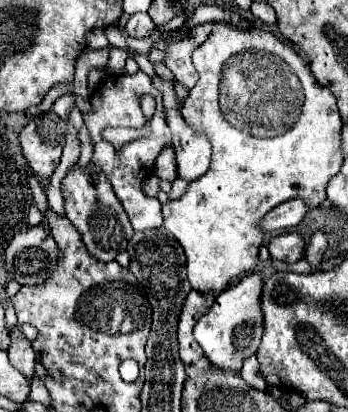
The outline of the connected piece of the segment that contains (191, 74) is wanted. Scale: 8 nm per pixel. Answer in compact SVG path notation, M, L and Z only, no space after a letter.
M201 24L195 26L187 38L183 38L181 42L171 42L169 50L165 50L165 66L173 72L175 80L181 84L187 84L187 88L191 90L197 82L197 70L195 66L191 66L191 52L201 46L201 42L205 42L205 38L209 38L213 30L213 24Z

